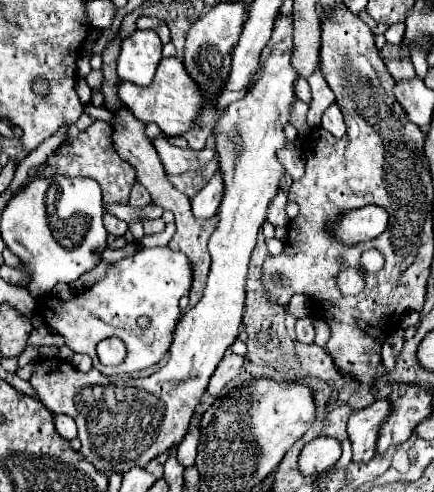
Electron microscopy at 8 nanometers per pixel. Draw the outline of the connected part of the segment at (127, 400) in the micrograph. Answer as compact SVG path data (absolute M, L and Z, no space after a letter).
M277 16L273 36L261 52L259 72L253 76L253 84L249 92L245 94L243 100L229 104L221 120L215 126L219 166L221 166L223 180L225 180L225 194L217 212L219 226L209 238L211 270L207 276L207 288L205 288L203 298L197 302L197 306L189 308L181 316L175 328L173 344L169 348L169 362L161 370L151 374L149 378L129 378L129 376L109 378L97 370L89 370L85 374L61 358L41 358L33 366L33 374L29 382L37 390L39 400L53 414L73 416L79 428L79 440L81 440L79 452L85 456L85 460L89 460L99 472L107 476L115 472L125 474L133 466L145 468L153 458L177 446L185 438L193 410L201 402L201 396L205 394L211 374L215 372L217 364L225 356L227 348L237 340L241 318L243 318L243 306L245 306L245 280L247 280L249 256L251 256L251 250L255 248L257 232L267 216L267 206L279 190L279 178L285 174L275 152L287 146L285 136L283 136L283 126L287 124L291 104L295 100L293 82L297 74L291 68L291 50L293 50L293 18Z

